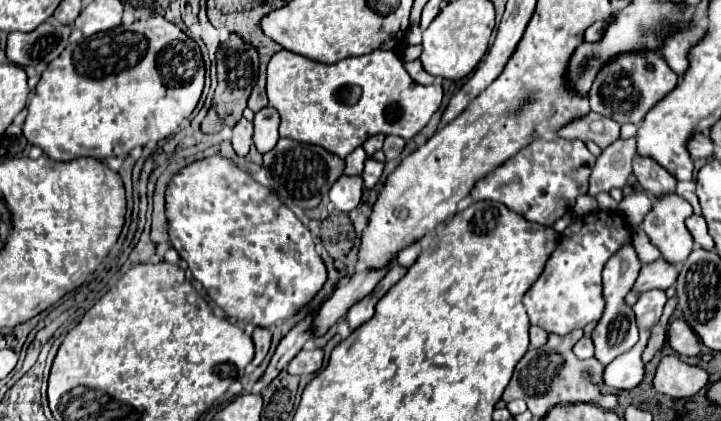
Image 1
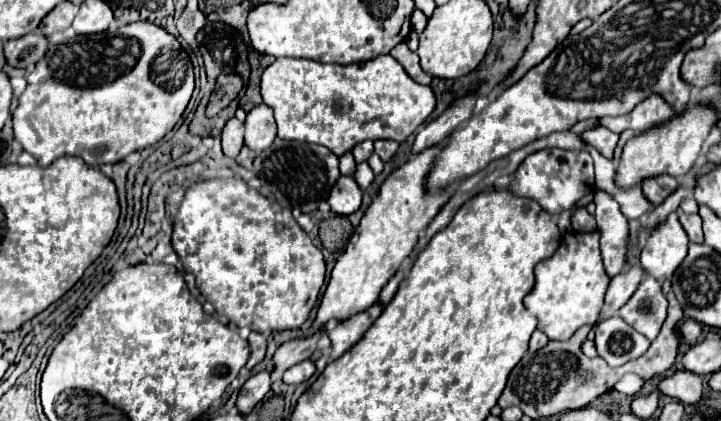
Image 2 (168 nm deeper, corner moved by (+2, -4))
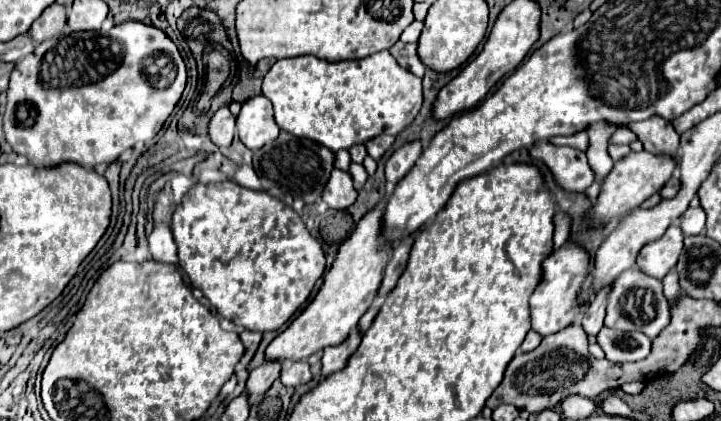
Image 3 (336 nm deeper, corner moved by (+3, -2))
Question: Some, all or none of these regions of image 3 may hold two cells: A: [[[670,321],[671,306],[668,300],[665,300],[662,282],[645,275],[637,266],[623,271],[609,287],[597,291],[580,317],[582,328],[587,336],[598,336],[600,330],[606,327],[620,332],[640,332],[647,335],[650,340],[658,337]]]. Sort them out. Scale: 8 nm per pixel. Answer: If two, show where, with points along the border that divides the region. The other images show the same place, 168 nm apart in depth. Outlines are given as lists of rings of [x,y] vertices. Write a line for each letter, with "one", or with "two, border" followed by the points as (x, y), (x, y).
A: two, border (609, 287), (606, 295), (603, 326)

